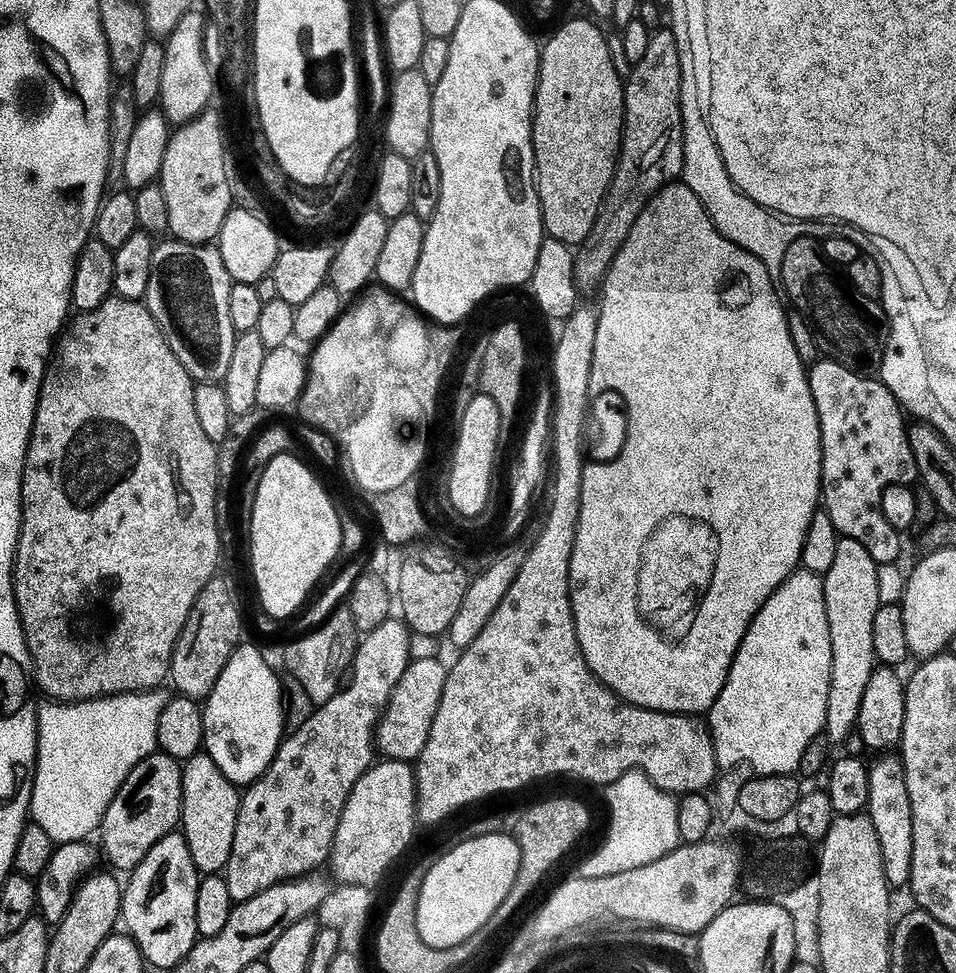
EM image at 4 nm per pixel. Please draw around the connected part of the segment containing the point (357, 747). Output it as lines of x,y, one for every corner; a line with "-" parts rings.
389,618
382,622
380,626
375,626
369,632
363,633
362,639
357,646
356,656
352,660
350,679
347,683
341,687
339,692
335,692
325,704
313,707
310,718
306,718
306,722
302,722
302,726
298,726
298,730
288,732
281,739
278,750
270,762
270,766
253,784
249,784
243,789
240,798
240,809
238,810
238,822
234,826
234,846
230,846
230,858
222,873
226,882
226,890
230,890
230,898
233,902
253,898
260,891
264,891
267,887
274,886
276,883
282,883
284,880
294,880
296,877
315,873
320,868
319,864
323,865
327,861
329,854
332,853
334,830
338,826
338,818
342,814
342,806
346,806
346,798
350,794
354,782
358,782
358,778
362,778
364,771
372,767
374,763
374,755
372,756
372,752
374,753
374,729
380,717
384,715
385,708
388,707
388,699
392,693
392,687
396,685
398,678
402,678
402,674
408,668
408,661
410,659
409,639
409,627
400,618
397,618
397,620
396,618

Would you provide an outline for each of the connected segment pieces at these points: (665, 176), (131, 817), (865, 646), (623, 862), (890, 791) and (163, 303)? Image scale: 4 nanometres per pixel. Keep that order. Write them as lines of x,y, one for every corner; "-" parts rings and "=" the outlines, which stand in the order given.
664,26
661,32
652,32
650,43
646,46
646,54
638,58
638,62
627,69
624,80
624,133
620,139
620,153
616,159
616,169
612,175
610,186
600,203
598,214
594,218
594,226
590,226
590,234
575,249
574,278
577,289
581,293
595,293
604,283
604,276
610,270
622,242
630,234
630,226
638,222
638,214
650,202
650,198
665,184
675,181
683,173
682,158
682,110
680,109
680,87
682,86
682,66
678,66
678,42
674,42
671,27
=
157,750
142,758
142,762
138,762
138,766
134,766
134,770
126,774
122,786
118,786
118,794
114,794
110,806
106,806
106,814
98,829
98,837
100,836
101,842
104,843
104,852
108,855
109,862
113,864
111,865
113,869
121,868
124,874
130,873
142,862
143,856
154,846
154,842
158,842
163,835
177,827
182,798
181,767
181,761
=
840,537
838,551
834,553
834,562
830,570
822,577
824,581
824,605
826,606
826,626
830,626
830,686
826,694
826,718
823,733
828,736
832,746
843,745
847,735
854,731
858,718
858,706
862,706
862,693
866,690
866,682
870,682
870,674
878,667
873,643
874,616
881,606
880,597
881,569
870,558
870,553
854,538
=
627,772
613,784
607,785
608,833
602,846
578,868
582,877
602,877
618,874
622,870
634,870
662,858
681,843
678,834
677,797
663,792
644,772
=
880,754
876,761
869,763
869,796
866,811
870,822
874,822
874,830
878,834
878,846
882,850
882,870
886,874
886,882
893,889
905,887
910,878
910,866
914,858
914,814
910,814
910,794
906,791
906,774
904,762
896,754
=
168,238
165,244
157,243
152,249
149,282
146,283
142,303
150,310
154,322
158,322
170,350
174,350
174,358
182,362
193,381
223,381
230,366
230,354
234,354
238,335
234,326
230,326
229,299
233,282
232,276
226,270
226,262
222,262
219,247
211,243
188,244
185,240

